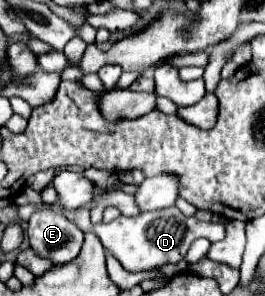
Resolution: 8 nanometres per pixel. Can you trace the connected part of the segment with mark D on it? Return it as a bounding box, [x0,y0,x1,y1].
[91,207,225,271]

